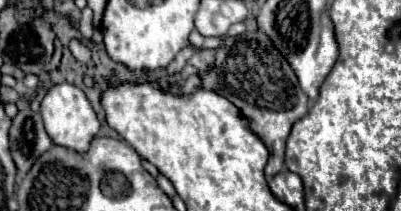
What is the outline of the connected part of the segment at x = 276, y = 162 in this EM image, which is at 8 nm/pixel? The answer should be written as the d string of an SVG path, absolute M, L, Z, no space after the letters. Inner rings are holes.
M260 30L246 32L236 38L226 38L226 42L218 48L214 70L204 76L202 82L204 88L214 90L228 98L234 106L242 110L246 118L252 120L250 128L256 132L268 152L270 160L266 164L266 178L278 174L284 166L284 150L286 150L286 138L292 130L292 124L300 120L308 112L308 98L298 86L298 78L292 72L290 64L282 58L282 54L272 46L268 36Z

